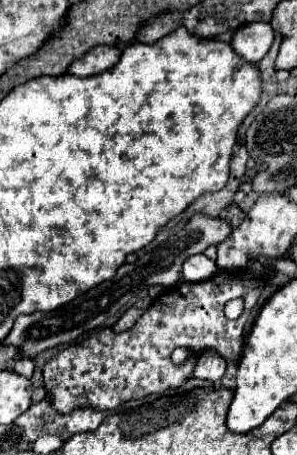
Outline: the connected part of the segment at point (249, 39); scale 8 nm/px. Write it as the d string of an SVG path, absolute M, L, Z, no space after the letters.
M249 23L237 29L231 45L241 57L249 59L251 63L259 63L271 49L273 39L275 33L269 23Z

